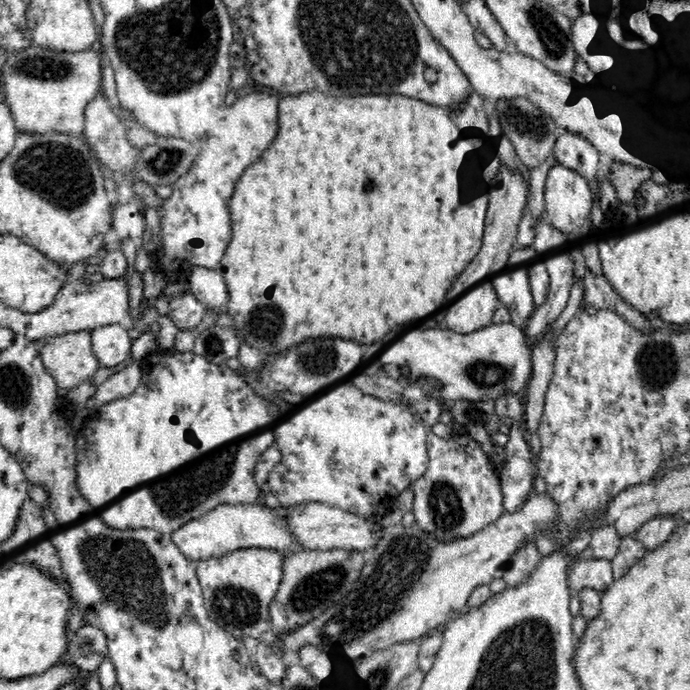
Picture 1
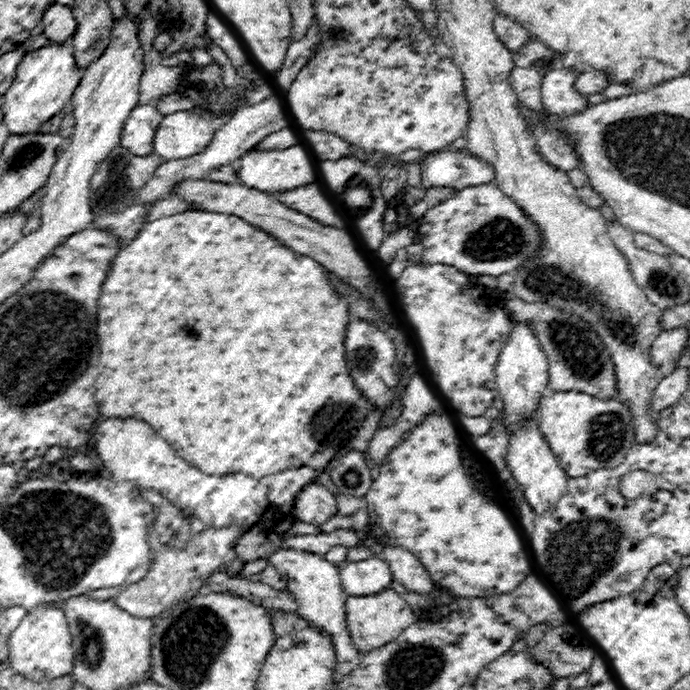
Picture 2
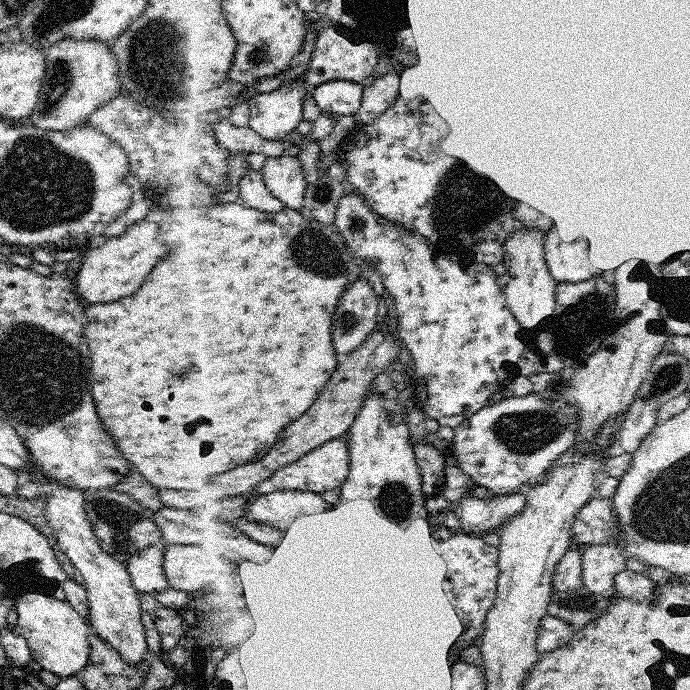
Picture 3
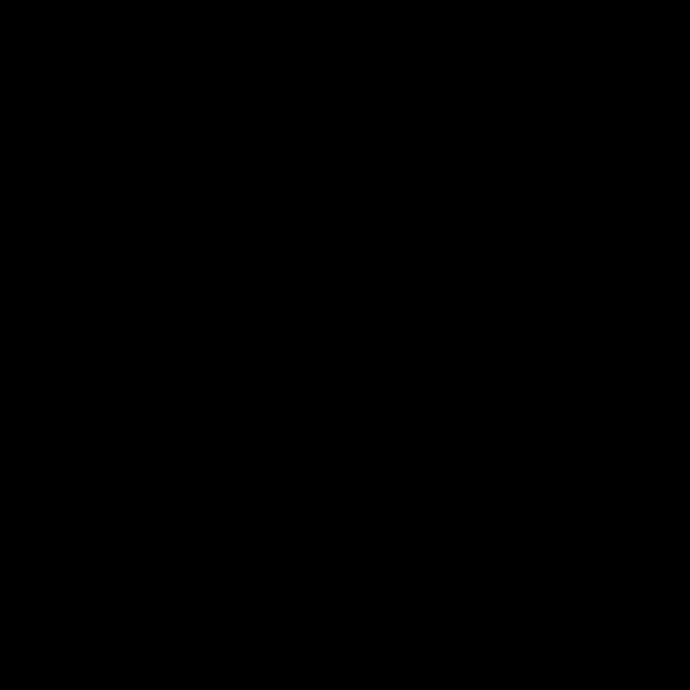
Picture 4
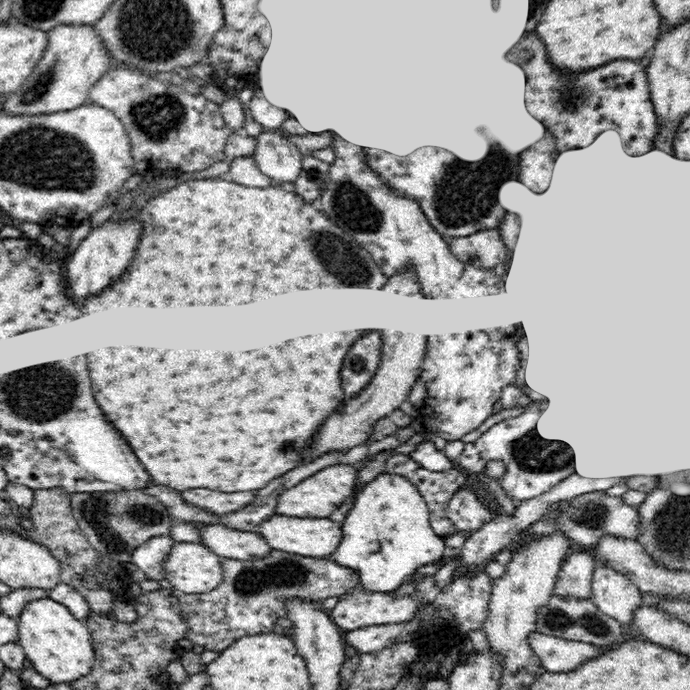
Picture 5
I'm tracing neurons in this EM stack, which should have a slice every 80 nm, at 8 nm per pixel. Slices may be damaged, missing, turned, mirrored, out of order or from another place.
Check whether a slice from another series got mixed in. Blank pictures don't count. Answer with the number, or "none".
none

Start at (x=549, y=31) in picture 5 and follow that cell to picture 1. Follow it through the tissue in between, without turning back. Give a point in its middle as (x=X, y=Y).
(x=18, y=624)

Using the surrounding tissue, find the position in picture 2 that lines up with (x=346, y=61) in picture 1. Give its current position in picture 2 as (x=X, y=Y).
(x=63, y=361)

